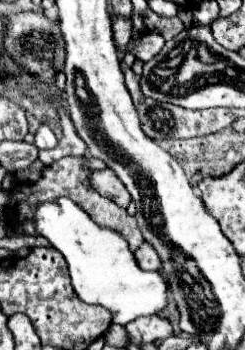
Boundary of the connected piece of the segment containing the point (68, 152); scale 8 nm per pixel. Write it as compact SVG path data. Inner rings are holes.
M58 106L58 110L60 110L60 114L62 114L64 138L58 142L58 146L56 146L54 150L50 150L50 152L40 152L40 160L42 160L46 166L50 166L54 160L60 160L60 158L64 158L64 156L84 156L84 154L86 154L86 148L88 148L86 142L82 142L82 138L76 134L74 124L72 124L68 112L62 110L60 106Z

